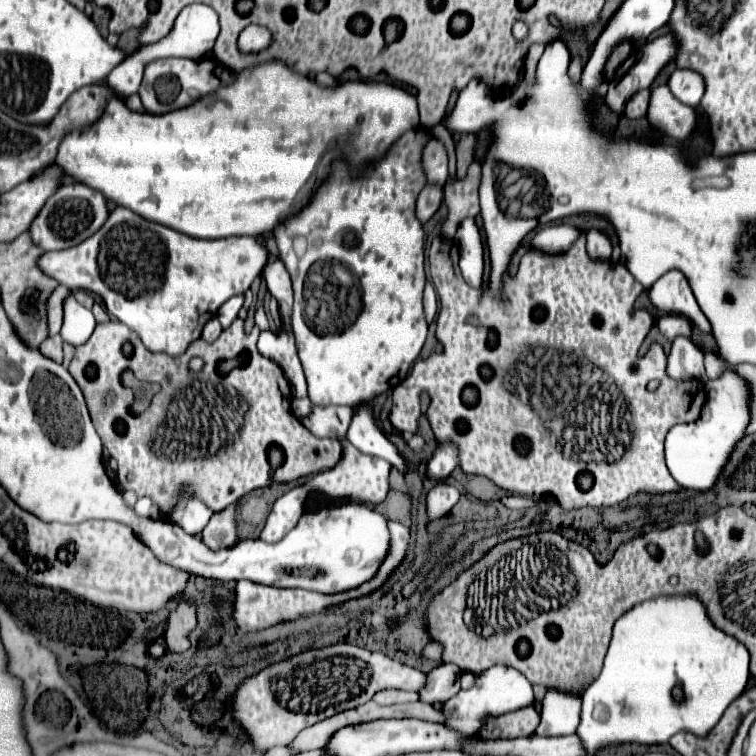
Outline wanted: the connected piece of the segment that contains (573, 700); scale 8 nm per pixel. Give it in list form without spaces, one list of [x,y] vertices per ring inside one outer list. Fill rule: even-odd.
[[[545,689],[541,701],[541,723],[535,729],[537,737],[561,737],[577,731],[581,717],[581,695],[561,689]]]

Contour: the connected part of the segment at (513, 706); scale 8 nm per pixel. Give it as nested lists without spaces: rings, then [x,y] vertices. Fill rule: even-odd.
[[[495,665],[489,667],[481,673],[473,673],[475,675],[475,683],[469,689],[461,689],[455,697],[451,697],[443,709],[445,713],[449,713],[449,723],[453,725],[453,729],[461,729],[463,733],[469,735],[477,735],[479,733],[479,725],[481,725],[481,717],[485,715],[501,715],[501,713],[509,713],[509,711],[517,711],[525,705],[533,705],[533,689],[531,683],[525,679],[523,673],[519,673],[513,667],[505,667],[505,665]]]

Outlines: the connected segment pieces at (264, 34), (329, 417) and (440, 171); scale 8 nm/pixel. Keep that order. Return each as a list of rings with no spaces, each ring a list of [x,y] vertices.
[[[249,25],[239,35],[239,49],[243,53],[257,53],[265,49],[269,43],[271,43],[271,33],[259,25]]]
[[[313,405],[311,417],[303,417],[301,423],[315,435],[315,437],[333,437],[333,439],[345,439],[347,427],[351,421],[351,407],[341,405]]]
[[[431,139],[423,153],[427,183],[443,185],[447,181],[447,149],[443,141]]]

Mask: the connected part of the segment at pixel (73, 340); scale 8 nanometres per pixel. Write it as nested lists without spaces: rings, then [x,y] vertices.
[[[71,295],[67,301],[65,301],[65,321],[63,321],[63,327],[61,327],[61,337],[65,343],[71,343],[71,345],[83,345],[93,329],[95,329],[95,317],[89,309],[85,309],[81,303],[75,301],[75,297]]]

